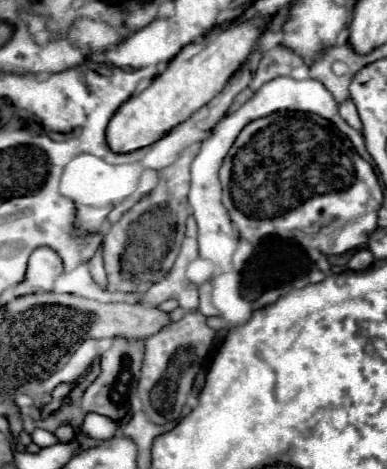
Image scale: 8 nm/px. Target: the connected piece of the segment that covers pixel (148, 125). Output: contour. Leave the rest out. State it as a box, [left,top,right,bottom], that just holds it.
[107,20,263,154]

